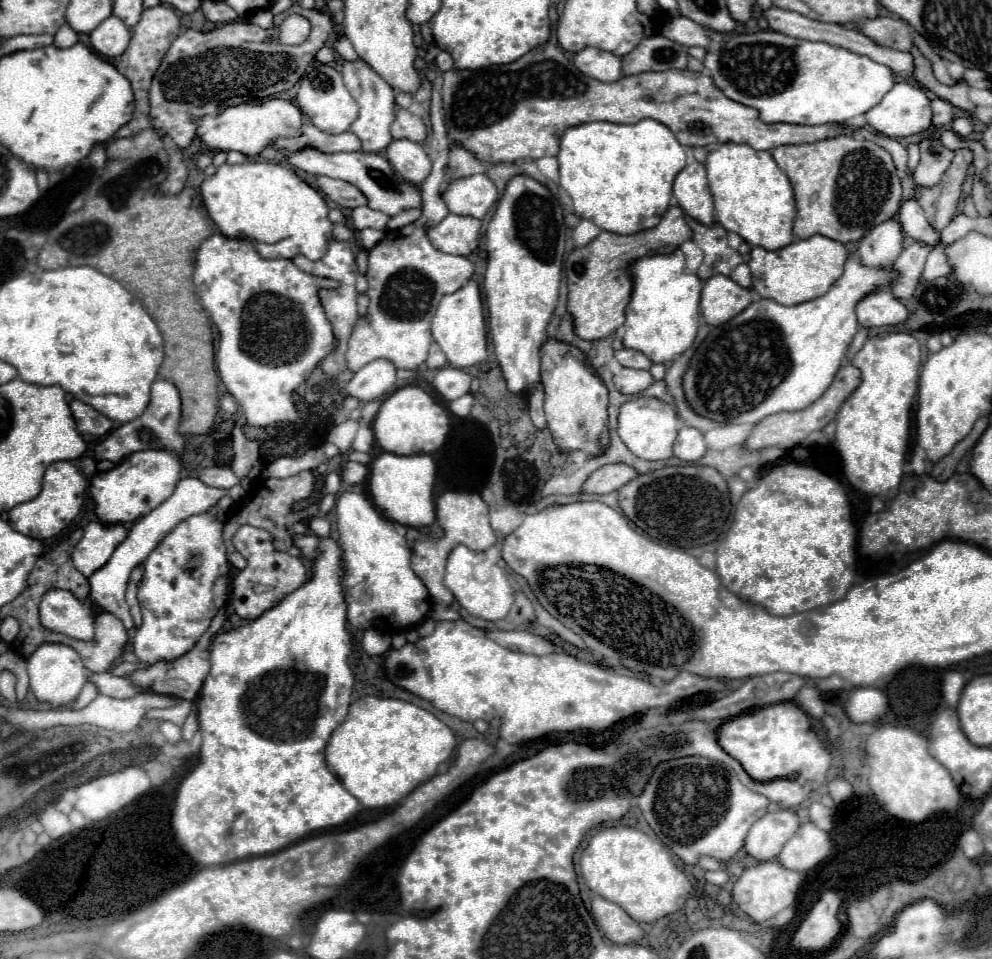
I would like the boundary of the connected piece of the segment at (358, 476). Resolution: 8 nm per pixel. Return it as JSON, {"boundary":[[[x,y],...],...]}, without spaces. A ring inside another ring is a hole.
{"boundary":[[[346,462],[342,468],[342,480],[346,484],[358,484],[366,478],[366,474],[368,474],[368,468],[358,462]]]}

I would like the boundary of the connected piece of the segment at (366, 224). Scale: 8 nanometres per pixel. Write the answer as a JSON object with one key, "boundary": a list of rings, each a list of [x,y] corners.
{"boundary":[[[360,206],[352,210],[352,224],[356,230],[364,230],[364,228],[376,228],[376,230],[386,230],[386,222],[388,216],[384,212],[372,210],[368,206]]]}

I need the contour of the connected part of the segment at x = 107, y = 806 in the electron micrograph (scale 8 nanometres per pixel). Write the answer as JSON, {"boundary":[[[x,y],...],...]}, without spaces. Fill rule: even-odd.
{"boundary":[[[138,766],[124,768],[114,774],[94,778],[76,788],[76,804],[88,820],[98,822],[108,814],[128,806],[134,798],[142,796],[150,788],[150,778]]]}

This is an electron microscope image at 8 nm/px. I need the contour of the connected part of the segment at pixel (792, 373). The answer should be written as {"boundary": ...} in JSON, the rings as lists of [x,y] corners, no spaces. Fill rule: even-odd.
{"boundary":[[[850,254],[844,264],[844,274],[824,296],[794,306],[782,306],[772,300],[752,302],[744,312],[740,312],[724,326],[712,328],[692,356],[690,368],[684,374],[684,392],[690,406],[702,416],[708,416],[716,422],[732,424],[756,424],[770,414],[804,410],[806,406],[816,402],[816,398],[820,398],[824,390],[828,390],[840,370],[846,350],[852,344],[854,334],[858,332],[856,304],[868,294],[880,288],[888,288],[898,278],[900,274],[892,266],[866,266],[860,262],[858,254]]]}

